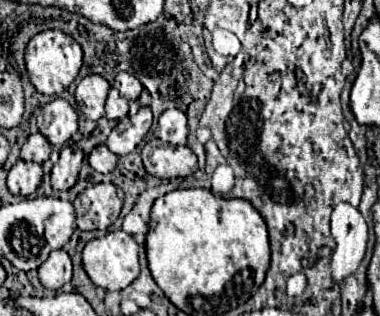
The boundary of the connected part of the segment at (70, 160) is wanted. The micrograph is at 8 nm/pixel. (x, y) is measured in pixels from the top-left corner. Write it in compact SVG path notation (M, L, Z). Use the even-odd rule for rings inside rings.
M63 147L59 161L51 169L51 187L57 189L57 191L71 189L77 181L81 161L83 161L83 151L79 147Z

